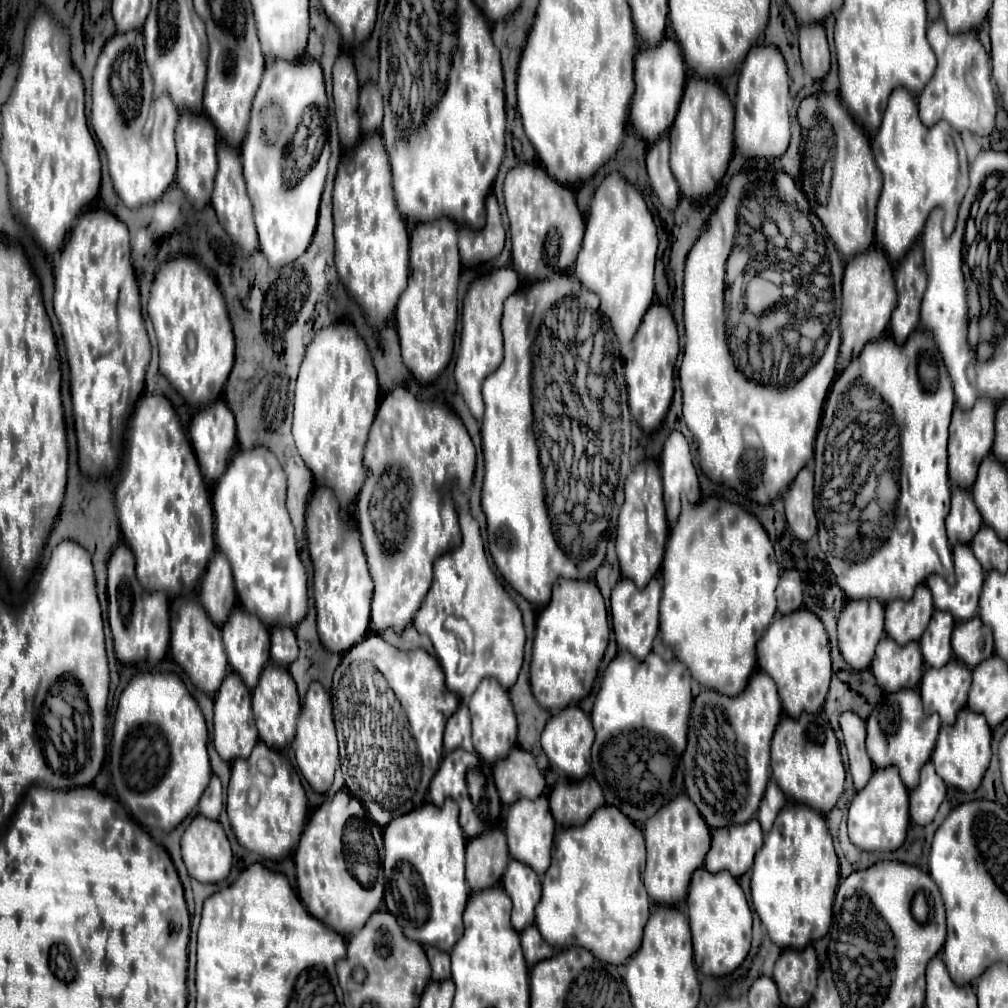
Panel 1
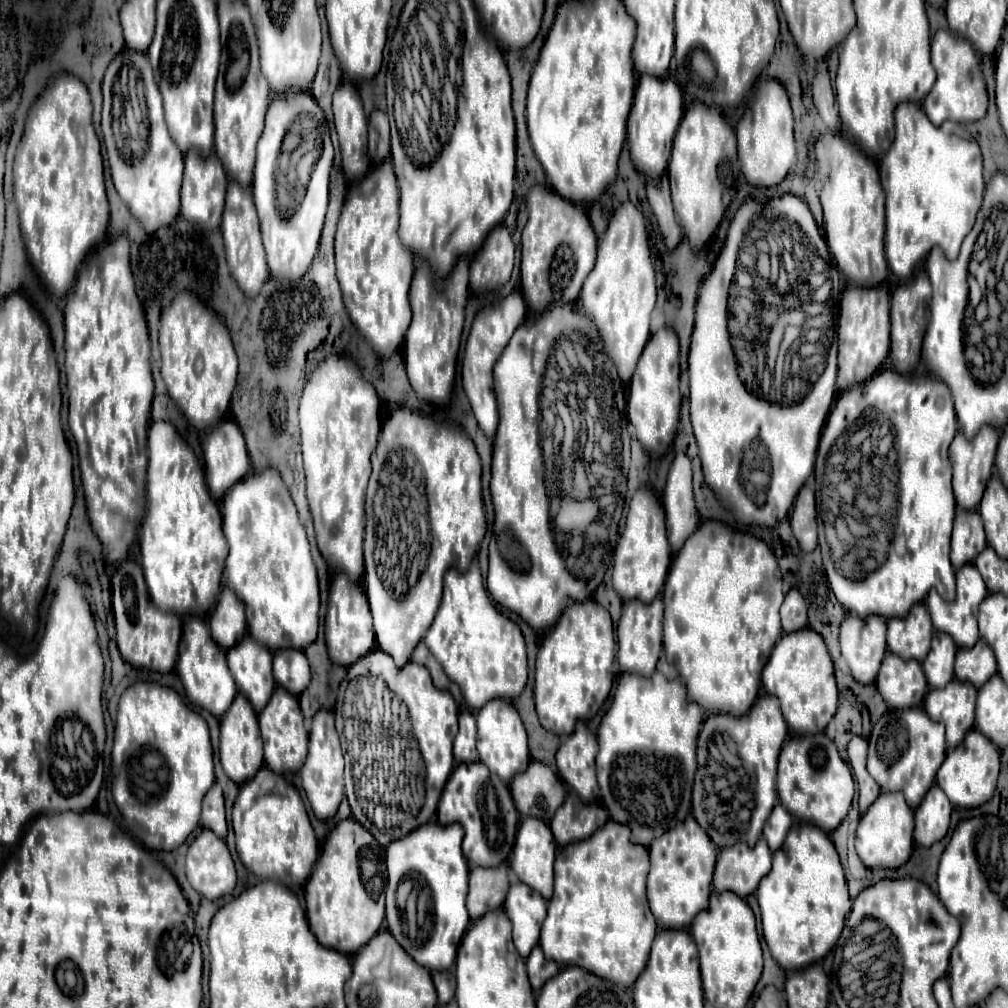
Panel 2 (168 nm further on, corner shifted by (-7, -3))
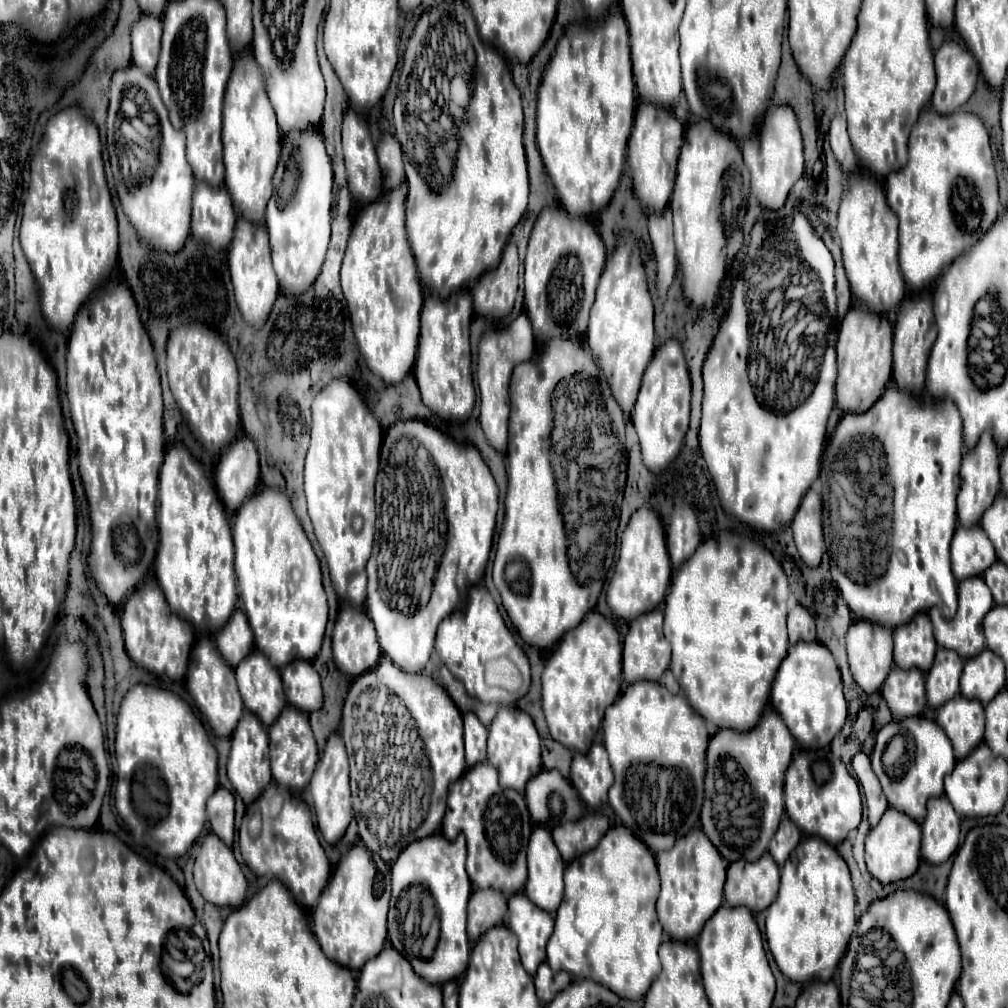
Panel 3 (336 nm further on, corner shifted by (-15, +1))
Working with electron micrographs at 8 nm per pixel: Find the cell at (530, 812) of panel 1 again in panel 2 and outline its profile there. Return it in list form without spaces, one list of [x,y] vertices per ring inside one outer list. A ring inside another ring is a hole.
[[[525,817],[519,823],[517,839],[515,839],[515,847],[511,851],[509,865],[515,871],[515,875],[519,877],[519,881],[531,885],[531,889],[539,891],[547,899],[553,893],[553,861],[555,861],[555,851],[557,851],[557,843],[555,843],[555,837],[553,837],[553,833],[551,833],[551,829],[549,829],[549,825],[545,821],[539,821],[537,817]]]

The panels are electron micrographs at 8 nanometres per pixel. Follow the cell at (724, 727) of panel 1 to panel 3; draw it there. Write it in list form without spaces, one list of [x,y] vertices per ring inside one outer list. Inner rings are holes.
[[[775,711],[763,713],[759,725],[751,733],[731,733],[721,729],[707,749],[705,803],[701,809],[701,827],[723,859],[757,861],[767,853],[767,845],[775,835],[783,813],[783,781],[793,757],[795,741],[787,733],[787,725]]]

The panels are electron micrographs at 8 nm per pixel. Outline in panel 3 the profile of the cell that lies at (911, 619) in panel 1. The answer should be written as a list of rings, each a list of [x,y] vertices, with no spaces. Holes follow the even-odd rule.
[[[919,613],[911,619],[911,623],[895,629],[893,641],[893,659],[899,669],[919,669],[921,673],[931,669],[937,645],[927,613]]]

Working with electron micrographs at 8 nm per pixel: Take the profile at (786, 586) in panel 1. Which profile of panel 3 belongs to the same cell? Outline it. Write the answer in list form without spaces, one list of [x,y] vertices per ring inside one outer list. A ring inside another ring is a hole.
[[[801,605],[791,607],[789,619],[787,619],[787,631],[789,631],[791,645],[795,645],[797,641],[817,641],[815,619]]]

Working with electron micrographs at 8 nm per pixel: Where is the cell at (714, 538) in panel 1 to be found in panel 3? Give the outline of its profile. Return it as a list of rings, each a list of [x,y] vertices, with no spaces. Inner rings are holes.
[[[723,533],[721,537],[717,539],[707,539],[705,543],[699,545],[699,549],[687,559],[687,563],[683,563],[675,575],[673,575],[673,583],[671,583],[671,589],[669,589],[669,595],[665,599],[665,623],[663,623],[663,635],[665,639],[671,643],[671,649],[673,649],[673,657],[671,657],[671,671],[685,695],[685,699],[691,703],[691,707],[709,723],[713,723],[717,729],[733,729],[733,731],[751,731],[761,713],[763,713],[763,707],[767,705],[767,699],[769,699],[769,691],[771,691],[771,683],[773,683],[773,677],[777,673],[777,667],[781,665],[781,661],[785,659],[787,655],[787,627],[785,627],[785,621],[787,621],[787,599],[789,599],[789,585],[787,585],[787,575],[783,573],[781,565],[777,563],[777,559],[765,549],[761,547],[759,543],[751,541],[751,539],[745,539],[745,537],[739,537],[735,533]]]

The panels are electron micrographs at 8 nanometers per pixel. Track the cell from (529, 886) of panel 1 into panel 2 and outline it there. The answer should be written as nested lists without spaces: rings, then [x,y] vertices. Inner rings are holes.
[[[515,881],[507,893],[503,907],[505,907],[505,913],[511,917],[511,923],[513,923],[513,943],[517,947],[519,955],[527,959],[529,951],[539,943],[539,925],[543,923],[543,917],[547,915],[547,899],[541,893],[537,893],[535,889],[531,889],[529,885]]]

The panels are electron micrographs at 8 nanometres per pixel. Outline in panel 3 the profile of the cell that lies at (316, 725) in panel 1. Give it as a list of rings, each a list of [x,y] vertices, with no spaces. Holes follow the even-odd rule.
[[[333,733],[329,737],[309,789],[311,789],[313,803],[315,803],[317,827],[329,845],[337,845],[337,841],[341,841],[341,837],[345,835],[345,831],[353,819],[351,791],[349,791],[349,757],[347,757],[347,751],[345,751],[345,745],[343,745],[339,733]]]

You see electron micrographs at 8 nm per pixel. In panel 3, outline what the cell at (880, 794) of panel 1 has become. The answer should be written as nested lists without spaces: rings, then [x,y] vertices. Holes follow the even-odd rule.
[[[887,809],[883,821],[875,829],[869,831],[865,839],[865,863],[867,871],[881,881],[883,885],[909,879],[919,867],[919,847],[921,847],[921,827],[911,821],[911,817],[903,817],[903,813],[895,813],[895,809]]]

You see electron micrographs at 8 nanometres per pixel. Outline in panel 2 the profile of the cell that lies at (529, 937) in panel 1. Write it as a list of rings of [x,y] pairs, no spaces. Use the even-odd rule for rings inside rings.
[[[539,945],[533,947],[531,955],[527,957],[527,971],[529,971],[529,981],[535,989],[535,993],[539,993],[539,989],[545,985],[545,981],[551,979],[559,970],[559,965],[555,961],[545,959],[543,949],[539,949]]]

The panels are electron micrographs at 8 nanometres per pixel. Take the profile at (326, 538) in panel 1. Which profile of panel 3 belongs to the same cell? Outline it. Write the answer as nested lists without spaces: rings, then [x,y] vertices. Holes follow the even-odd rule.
[[[343,605],[333,629],[333,659],[337,669],[349,677],[359,677],[369,669],[373,669],[379,663],[379,657],[381,657],[381,649],[371,619],[365,615],[363,609]]]

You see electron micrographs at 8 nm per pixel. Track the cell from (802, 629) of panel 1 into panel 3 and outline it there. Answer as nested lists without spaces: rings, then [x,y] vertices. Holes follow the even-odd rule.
[[[799,645],[791,647],[789,655],[779,665],[773,689],[771,705],[783,717],[787,729],[803,749],[823,749],[841,731],[847,717],[847,701],[843,697],[843,683],[835,659],[823,645]]]

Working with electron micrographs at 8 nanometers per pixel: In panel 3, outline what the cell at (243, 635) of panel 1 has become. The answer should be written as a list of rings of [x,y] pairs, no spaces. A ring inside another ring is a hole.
[[[253,651],[247,661],[239,663],[235,675],[245,709],[257,715],[265,727],[273,725],[287,705],[279,671],[267,665],[267,657],[263,657],[263,653]]]

